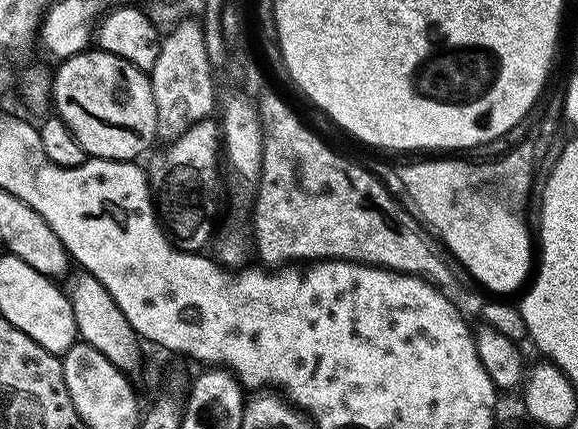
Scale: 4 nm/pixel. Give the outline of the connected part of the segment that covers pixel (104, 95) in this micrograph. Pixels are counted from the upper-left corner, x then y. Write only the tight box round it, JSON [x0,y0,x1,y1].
[50,47,158,161]

